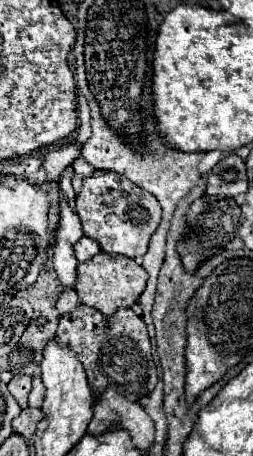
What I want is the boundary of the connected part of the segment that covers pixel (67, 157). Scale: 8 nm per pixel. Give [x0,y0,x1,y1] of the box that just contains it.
[45,144,81,182]

